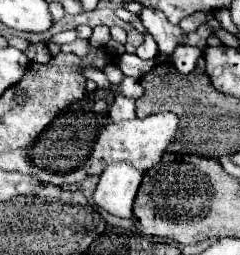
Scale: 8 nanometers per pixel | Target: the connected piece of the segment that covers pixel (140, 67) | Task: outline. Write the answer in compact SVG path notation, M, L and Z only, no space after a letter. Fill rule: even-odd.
M120 54L120 56L116 58L116 66L118 66L126 76L136 79L139 79L146 72L149 72L155 64L155 59L143 60L142 58L138 58L136 54Z

